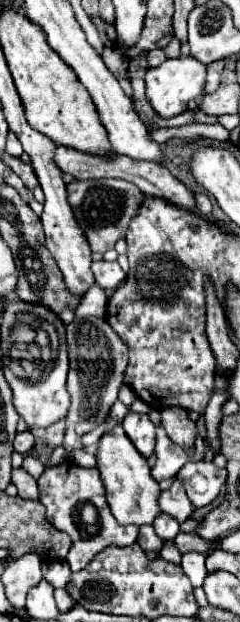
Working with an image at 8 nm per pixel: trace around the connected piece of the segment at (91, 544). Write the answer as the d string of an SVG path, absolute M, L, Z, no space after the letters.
M71 460L47 468L39 478L39 502L47 510L47 520L61 532L67 532L73 540L73 546L67 554L67 562L71 572L79 572L85 568L101 550L109 546L129 546L137 542L139 528L137 526L121 526L113 518L107 500L105 500L105 486L99 476L99 468L79 468Z

